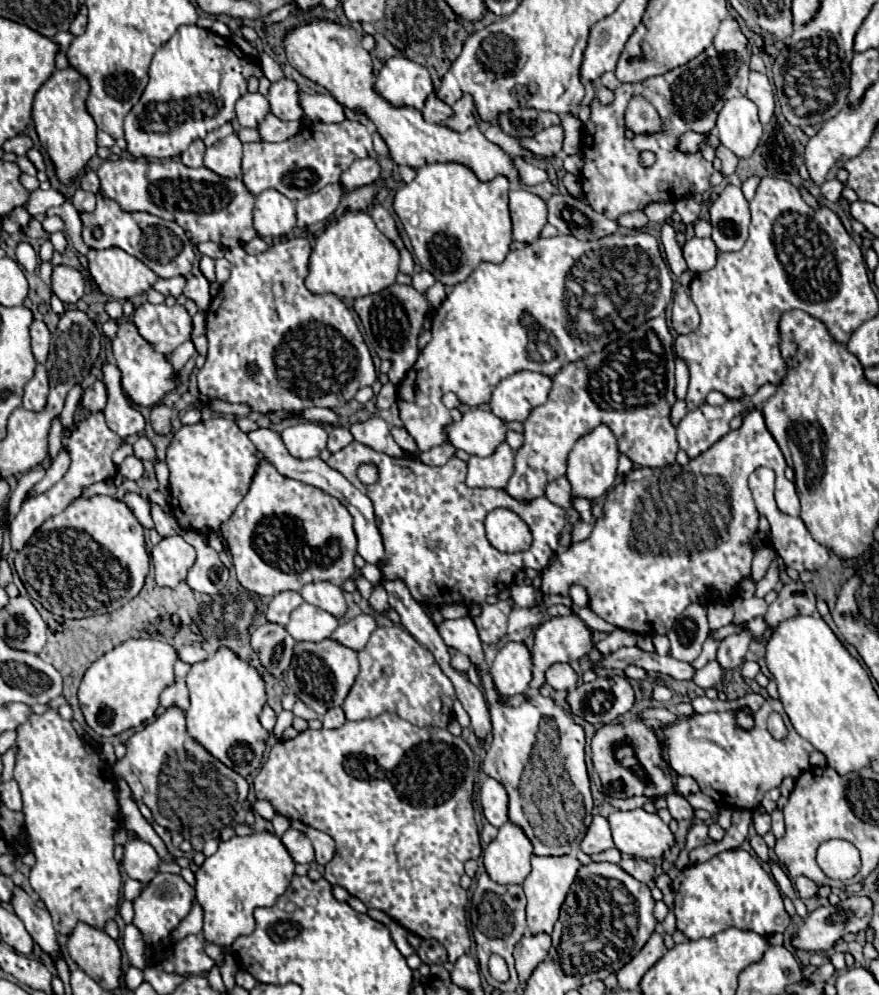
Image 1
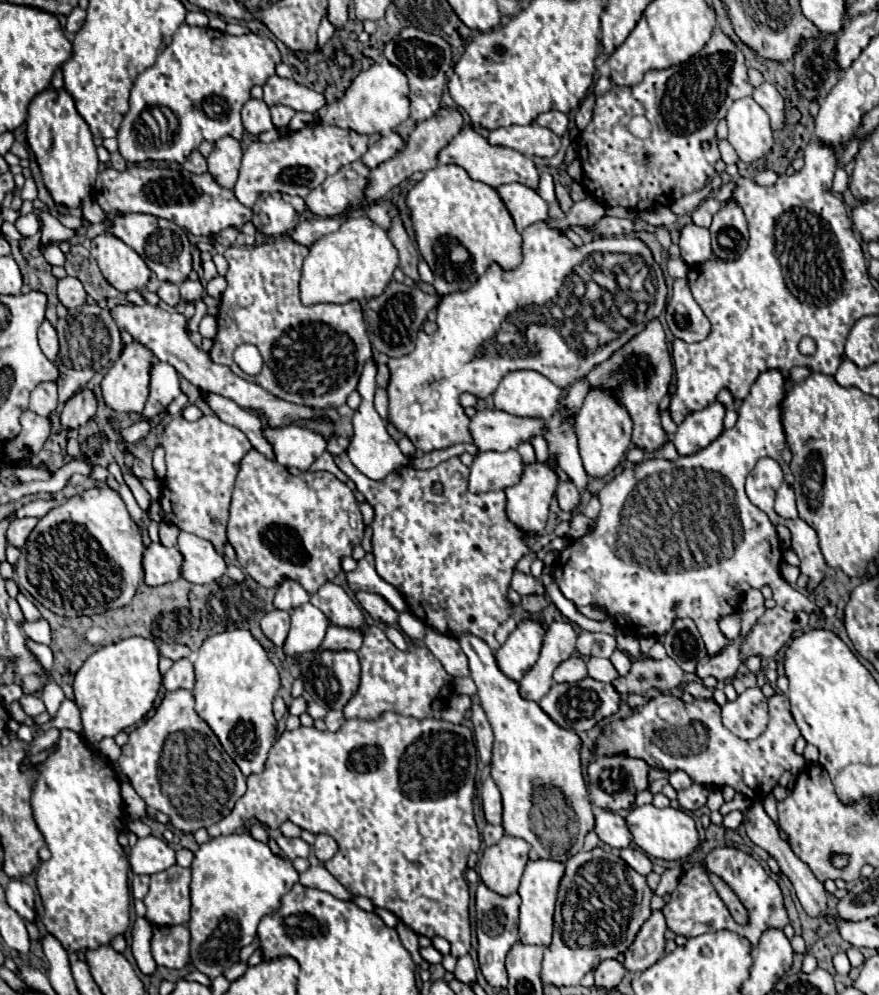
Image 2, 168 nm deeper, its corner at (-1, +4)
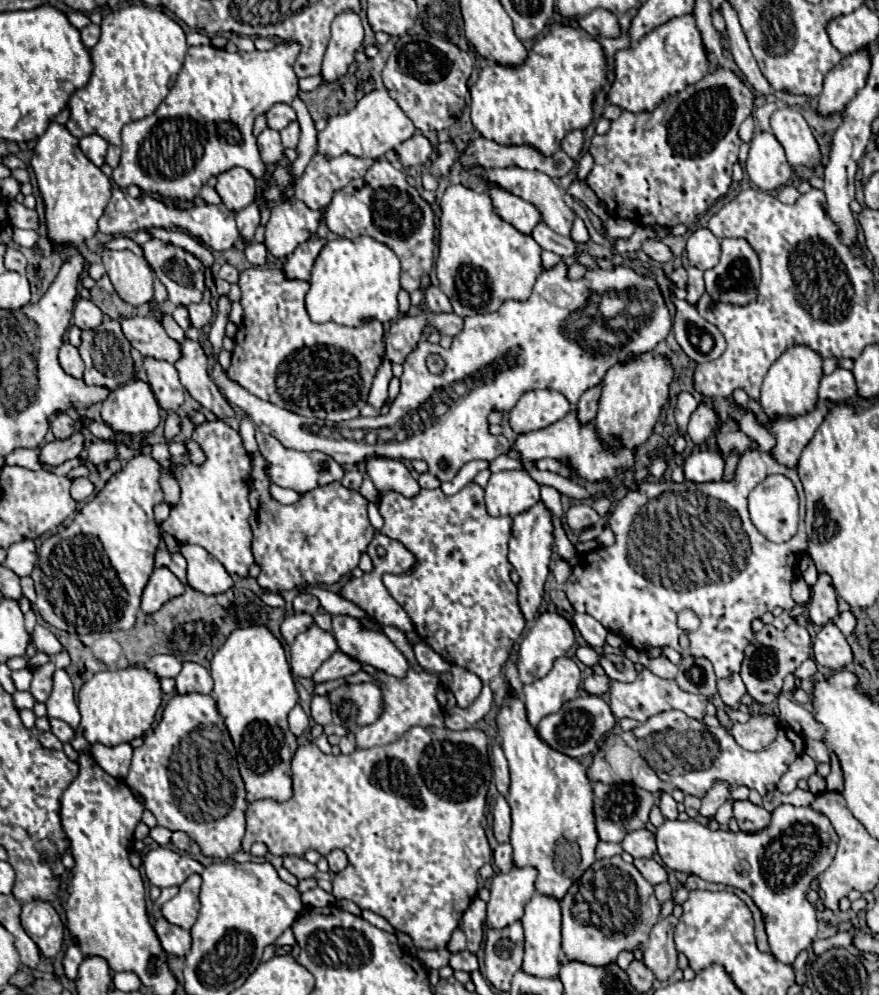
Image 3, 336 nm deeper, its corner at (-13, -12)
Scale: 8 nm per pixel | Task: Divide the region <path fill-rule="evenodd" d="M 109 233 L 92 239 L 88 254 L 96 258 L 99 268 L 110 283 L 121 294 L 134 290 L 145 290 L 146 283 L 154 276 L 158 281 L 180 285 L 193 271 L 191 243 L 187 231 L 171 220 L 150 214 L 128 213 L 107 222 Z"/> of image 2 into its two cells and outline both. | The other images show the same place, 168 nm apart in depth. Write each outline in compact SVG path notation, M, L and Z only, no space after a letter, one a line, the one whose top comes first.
M128 213L107 222L109 233L130 246L146 261L154 278L158 281L171 282L180 285L188 279L193 271L191 243L187 231L180 228L171 220L151 216L150 214Z
M110 233L96 236L91 241L88 254L92 252L98 262L96 268L120 294L145 290L153 273L138 253Z

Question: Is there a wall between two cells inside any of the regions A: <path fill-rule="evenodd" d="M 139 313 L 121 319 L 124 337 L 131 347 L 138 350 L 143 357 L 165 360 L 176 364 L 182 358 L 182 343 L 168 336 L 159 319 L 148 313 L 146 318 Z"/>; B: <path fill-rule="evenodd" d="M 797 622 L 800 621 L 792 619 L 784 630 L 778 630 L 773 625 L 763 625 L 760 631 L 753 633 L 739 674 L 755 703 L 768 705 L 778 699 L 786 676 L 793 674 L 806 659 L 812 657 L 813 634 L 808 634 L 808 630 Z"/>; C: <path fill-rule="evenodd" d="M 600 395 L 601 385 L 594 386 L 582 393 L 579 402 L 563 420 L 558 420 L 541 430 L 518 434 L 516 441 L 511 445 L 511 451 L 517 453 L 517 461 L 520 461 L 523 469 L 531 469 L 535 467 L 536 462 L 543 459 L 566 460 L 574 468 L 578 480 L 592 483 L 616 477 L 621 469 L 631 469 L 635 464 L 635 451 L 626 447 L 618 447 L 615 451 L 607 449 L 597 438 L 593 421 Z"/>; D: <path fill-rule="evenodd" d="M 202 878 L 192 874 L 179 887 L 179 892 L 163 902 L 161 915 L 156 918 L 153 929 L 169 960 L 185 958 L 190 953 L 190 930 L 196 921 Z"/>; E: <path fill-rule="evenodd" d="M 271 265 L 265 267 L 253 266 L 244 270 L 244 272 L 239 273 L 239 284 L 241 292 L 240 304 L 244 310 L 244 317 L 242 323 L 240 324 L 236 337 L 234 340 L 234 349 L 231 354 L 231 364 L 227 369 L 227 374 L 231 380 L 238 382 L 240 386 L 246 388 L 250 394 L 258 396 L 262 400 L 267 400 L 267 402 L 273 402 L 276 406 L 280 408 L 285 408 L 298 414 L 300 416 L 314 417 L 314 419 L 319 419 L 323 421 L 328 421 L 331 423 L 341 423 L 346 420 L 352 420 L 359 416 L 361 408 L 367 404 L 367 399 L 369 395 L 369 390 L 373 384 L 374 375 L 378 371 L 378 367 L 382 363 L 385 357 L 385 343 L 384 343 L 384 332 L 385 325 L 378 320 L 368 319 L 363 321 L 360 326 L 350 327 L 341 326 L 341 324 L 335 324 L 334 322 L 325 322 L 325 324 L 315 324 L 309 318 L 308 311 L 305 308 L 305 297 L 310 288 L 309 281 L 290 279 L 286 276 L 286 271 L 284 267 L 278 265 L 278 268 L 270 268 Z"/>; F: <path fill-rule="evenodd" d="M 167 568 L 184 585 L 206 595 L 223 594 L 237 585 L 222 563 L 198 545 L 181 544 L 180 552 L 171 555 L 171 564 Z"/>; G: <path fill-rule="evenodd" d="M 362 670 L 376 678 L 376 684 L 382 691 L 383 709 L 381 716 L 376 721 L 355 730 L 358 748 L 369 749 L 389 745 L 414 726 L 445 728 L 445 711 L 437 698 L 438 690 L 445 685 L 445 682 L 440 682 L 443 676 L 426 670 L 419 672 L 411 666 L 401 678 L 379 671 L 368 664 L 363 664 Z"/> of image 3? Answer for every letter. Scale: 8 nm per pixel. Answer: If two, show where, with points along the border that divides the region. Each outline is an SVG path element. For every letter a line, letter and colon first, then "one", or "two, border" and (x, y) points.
A: one
B: one
C: two, border (573, 409), (575, 418), (582, 425), (592, 423)
D: two, border (161, 914), (170, 923), (189, 930)
E: one
F: two, border (180, 551), (186, 562), (187, 584)
G: one

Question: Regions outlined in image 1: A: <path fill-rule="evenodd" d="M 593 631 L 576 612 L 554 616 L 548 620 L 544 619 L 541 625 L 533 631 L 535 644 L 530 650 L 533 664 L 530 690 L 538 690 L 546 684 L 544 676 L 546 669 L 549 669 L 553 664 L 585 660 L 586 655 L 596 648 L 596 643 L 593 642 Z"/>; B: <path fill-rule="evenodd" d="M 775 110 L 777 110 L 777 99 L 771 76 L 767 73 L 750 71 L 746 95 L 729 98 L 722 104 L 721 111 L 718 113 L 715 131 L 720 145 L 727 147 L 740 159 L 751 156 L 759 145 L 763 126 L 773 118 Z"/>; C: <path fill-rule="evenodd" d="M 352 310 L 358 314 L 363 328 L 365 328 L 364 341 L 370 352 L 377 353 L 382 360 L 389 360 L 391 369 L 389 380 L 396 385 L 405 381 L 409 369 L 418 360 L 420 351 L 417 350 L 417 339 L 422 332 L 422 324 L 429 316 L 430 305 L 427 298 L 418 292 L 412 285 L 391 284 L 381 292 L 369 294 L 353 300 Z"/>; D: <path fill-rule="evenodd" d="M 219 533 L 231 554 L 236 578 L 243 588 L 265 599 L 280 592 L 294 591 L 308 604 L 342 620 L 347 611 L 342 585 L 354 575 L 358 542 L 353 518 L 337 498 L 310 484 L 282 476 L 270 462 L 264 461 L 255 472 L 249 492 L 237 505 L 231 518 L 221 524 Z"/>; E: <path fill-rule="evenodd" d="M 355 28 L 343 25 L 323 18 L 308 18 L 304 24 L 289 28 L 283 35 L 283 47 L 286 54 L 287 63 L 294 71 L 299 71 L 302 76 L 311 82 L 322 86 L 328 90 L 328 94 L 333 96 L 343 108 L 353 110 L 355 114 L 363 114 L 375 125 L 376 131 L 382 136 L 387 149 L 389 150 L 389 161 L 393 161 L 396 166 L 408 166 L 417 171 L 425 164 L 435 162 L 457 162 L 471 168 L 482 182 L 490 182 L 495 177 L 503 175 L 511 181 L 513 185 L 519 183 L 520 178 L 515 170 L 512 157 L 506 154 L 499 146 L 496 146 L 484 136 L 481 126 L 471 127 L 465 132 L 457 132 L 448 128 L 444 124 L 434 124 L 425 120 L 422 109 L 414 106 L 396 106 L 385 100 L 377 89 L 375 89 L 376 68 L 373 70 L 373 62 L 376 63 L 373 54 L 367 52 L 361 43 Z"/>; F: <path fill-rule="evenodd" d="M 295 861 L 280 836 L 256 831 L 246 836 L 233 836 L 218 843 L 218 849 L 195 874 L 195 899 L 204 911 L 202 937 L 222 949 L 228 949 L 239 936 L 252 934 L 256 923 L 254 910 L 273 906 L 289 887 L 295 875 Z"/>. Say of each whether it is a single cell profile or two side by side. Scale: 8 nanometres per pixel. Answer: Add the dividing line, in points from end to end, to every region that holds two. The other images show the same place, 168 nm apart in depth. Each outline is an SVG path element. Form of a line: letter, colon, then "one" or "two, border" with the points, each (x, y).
A: one
B: two, border (745, 97), (748, 97), (756, 105), (759, 121), (763, 125)
C: one
D: two, border (341, 587), (330, 581), (317, 580), (307, 583), (299, 592)
E: one
F: one

